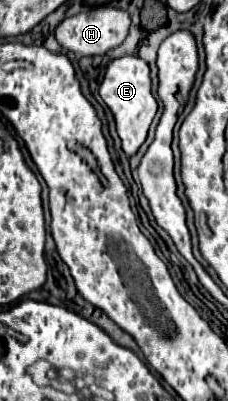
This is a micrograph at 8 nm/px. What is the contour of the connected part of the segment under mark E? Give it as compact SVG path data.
M126 55L120 59L114 59L104 75L104 81L100 85L100 97L108 105L108 109L114 115L118 137L122 139L122 149L126 155L134 155L138 147L144 143L148 127L156 115L158 103L150 89L150 67L146 61L134 55Z

